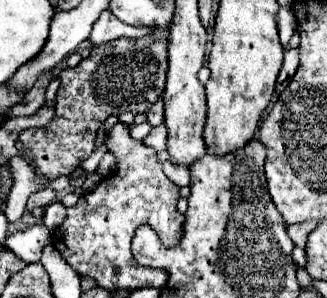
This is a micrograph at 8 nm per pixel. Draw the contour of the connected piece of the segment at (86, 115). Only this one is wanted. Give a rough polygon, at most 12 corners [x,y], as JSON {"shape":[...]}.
{"shape":[[167,32],[93,46],[59,74],[55,118],[21,132],[49,180],[93,154],[109,116],[147,114]]}

